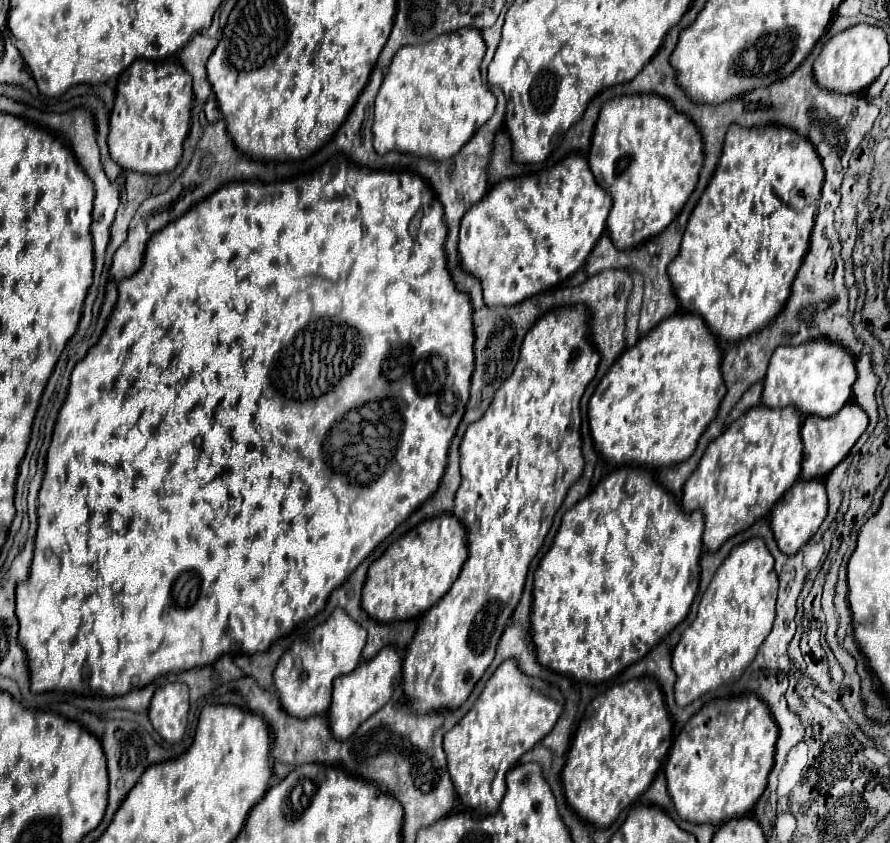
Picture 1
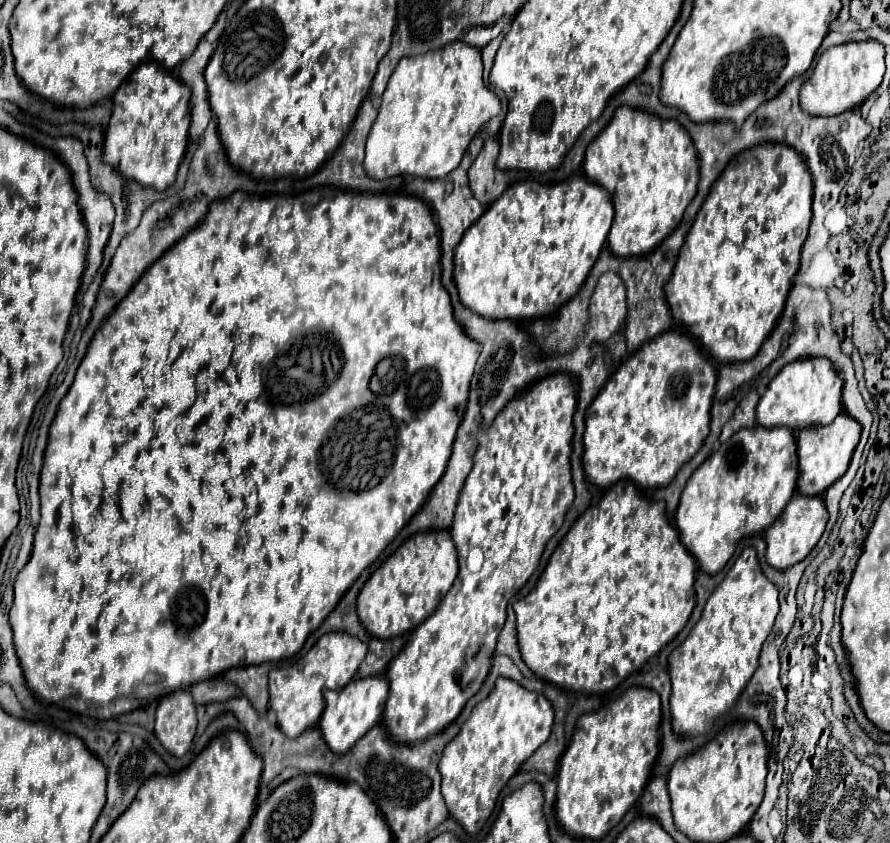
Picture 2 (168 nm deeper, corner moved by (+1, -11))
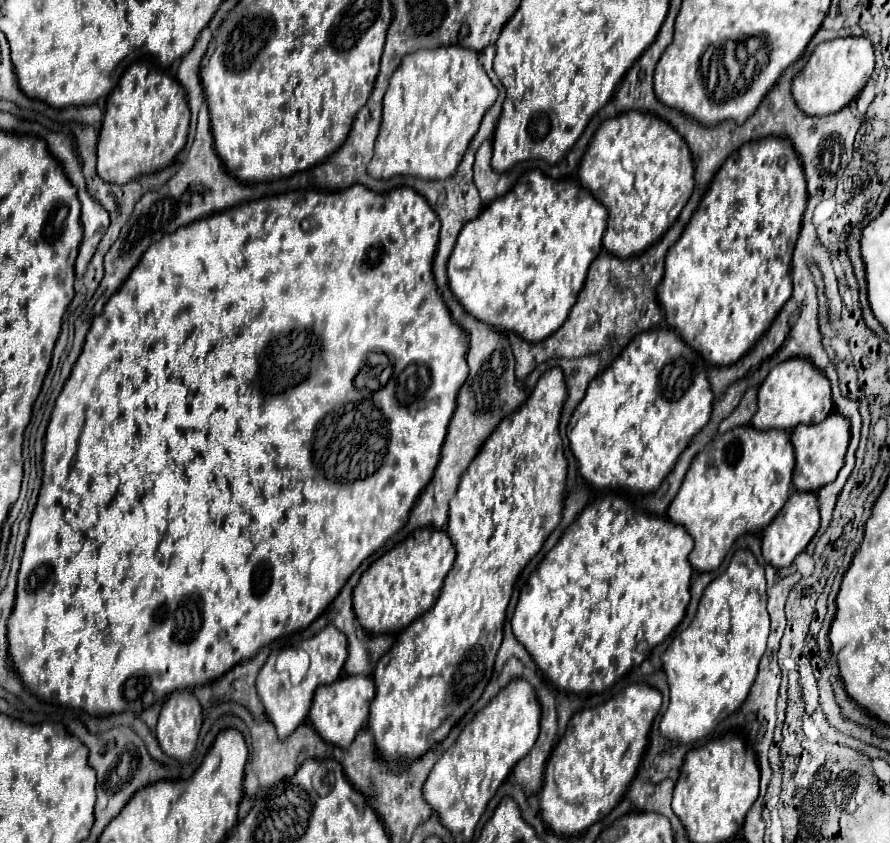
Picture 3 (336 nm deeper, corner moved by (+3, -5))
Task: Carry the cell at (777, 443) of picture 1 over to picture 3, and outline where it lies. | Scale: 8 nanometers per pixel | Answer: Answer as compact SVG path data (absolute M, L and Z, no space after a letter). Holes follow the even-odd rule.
M738 426L716 436L704 452L700 452L690 470L684 476L682 488L672 500L668 508L668 516L674 524L686 528L686 532L694 540L694 550L690 552L690 564L698 572L716 570L734 540L746 532L760 532L764 530L780 512L784 502L792 490L792 470L794 470L794 452L790 444L790 434L786 430L756 430L754 426Z

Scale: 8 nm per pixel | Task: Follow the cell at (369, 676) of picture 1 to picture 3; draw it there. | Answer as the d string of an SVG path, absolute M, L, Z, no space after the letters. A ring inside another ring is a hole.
M358 674L358 676L342 676L334 684L320 686L314 694L314 702L310 708L308 722L316 728L316 732L322 736L322 740L334 744L334 746L350 746L356 732L366 724L368 710L376 694L376 684L370 676Z

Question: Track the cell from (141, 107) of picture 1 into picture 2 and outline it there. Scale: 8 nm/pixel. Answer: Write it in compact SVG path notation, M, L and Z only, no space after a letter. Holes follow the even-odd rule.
M142 62L114 94L114 110L104 134L102 160L122 176L166 190L178 172L178 164L188 144L190 128L190 88L170 76L158 62Z

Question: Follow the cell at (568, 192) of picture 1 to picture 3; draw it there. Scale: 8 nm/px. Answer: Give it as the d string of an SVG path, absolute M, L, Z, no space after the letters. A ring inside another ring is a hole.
M530 170L518 178L512 190L488 204L476 220L470 220L458 234L448 260L448 284L452 294L486 324L512 330L528 342L544 340L568 318L578 292L584 286L592 260L602 250L602 236L608 210L572 180L552 180L540 170Z

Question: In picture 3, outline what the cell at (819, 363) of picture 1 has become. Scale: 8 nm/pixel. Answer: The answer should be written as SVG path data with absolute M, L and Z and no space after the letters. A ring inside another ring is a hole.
M790 358L770 370L758 390L758 410L752 426L758 430L782 428L792 430L798 424L820 424L834 410L830 380L806 358Z

